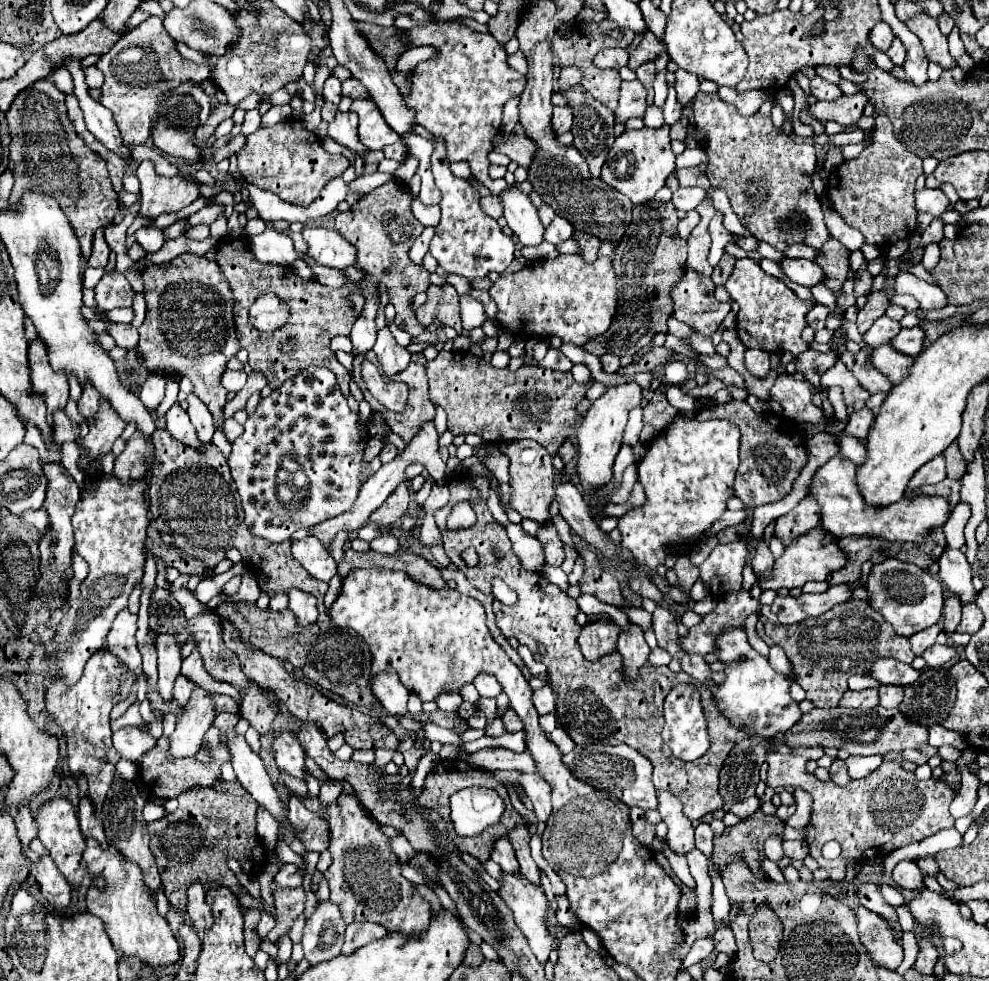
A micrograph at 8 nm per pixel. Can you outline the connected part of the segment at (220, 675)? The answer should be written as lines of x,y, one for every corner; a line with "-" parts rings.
180,613
174,617
174,624
170,627
158,627
157,632
159,634
173,633
177,635
177,642
181,648
186,644
188,637
193,636
193,639
195,639
195,647
197,647
197,651
201,653
203,665
205,665
207,673
209,673
215,681
225,681
225,683
229,683
229,685
233,685
233,687
239,687
239,689
249,687
249,685
253,683
253,681
247,679
247,675
243,673
241,663
239,663
239,657
225,647
223,637
221,637
223,629
221,629
221,625
219,625
219,617
217,617
217,615
213,615
213,613
201,613
201,615
196,615
187,621
184,614

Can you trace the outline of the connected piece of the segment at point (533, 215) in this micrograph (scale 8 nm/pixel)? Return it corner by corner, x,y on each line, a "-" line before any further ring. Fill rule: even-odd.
509,189
501,193
503,207
505,207
505,219
507,225
513,229
513,233
519,237
523,245
541,245
545,227
537,215
537,209
529,201
529,197
517,189

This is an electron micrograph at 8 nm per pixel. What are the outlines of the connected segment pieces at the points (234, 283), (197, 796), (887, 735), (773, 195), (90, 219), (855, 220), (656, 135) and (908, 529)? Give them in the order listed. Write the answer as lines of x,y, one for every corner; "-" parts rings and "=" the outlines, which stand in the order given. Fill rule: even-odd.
223,237
217,247
217,263
229,281
233,289
235,299
235,329
237,337
241,341
241,347
249,351
249,365
253,371
261,371
267,377
267,383
271,389
281,387
287,379
293,379
299,371
307,369
309,365
315,367
327,367
335,373
339,387
343,389
343,395
349,397
349,371
335,359
335,353
329,349
329,341
337,335
349,335
353,323
361,315
353,301
353,293
361,293
359,285
361,281
349,281
339,289
331,289
327,285
321,285
317,281
303,281
291,267
283,265
263,265
259,263
249,249
237,249
237,247
249,247
245,241
237,241
233,237
-
263,291
271,291
273,295
279,295
283,303
287,303
291,315
279,331
255,331
249,321
249,307
255,303
=
193,787
191,791
183,791
177,801
177,811
167,813
153,823
147,823
151,835
151,853
155,855
169,907
175,911
187,911
187,889
193,883
223,885
239,897
245,887
229,869
227,857
237,859
241,871
249,877
255,877
259,869
265,867
265,849
261,837
257,835
259,805
255,803
255,799
251,799
251,795
237,797
205,787
=
833,707
833,709
813,709
809,713
805,713
799,723
795,723
795,727
791,731
787,731
785,735
787,745
789,747
835,747
835,749
845,749
849,751
849,755
885,755
889,751
901,751
901,749
917,749
919,745
927,743
927,727
915,725
911,723
899,709
883,709
883,707
875,707
875,709
841,709
841,707
=
697,93
693,101
693,111
697,127
707,133
705,153
711,159
707,165
707,179
713,187
723,187
727,191
731,207
739,215
741,223
757,239
767,241
779,251
785,251
789,245
795,243
823,247
823,243
829,239
829,229
825,227
821,203
811,187
811,175
817,167
815,147
795,143
779,127
773,125
771,117
763,117
761,113
755,113
753,117
739,115
739,111
733,105
721,101
715,93
=
43,79
33,83
27,91
21,91
13,99
5,117
11,133
7,171
15,177
9,203
17,203
27,189
51,195
59,207
63,207
63,213
81,243
83,257
87,259
95,229
109,225
119,207
105,161
95,155
75,133
67,117
65,95
51,83
51,79
=
877,115
875,117
875,127
873,127
873,143
871,147
867,147
857,159
845,161
843,165
839,165
831,175
829,175
829,183
827,183
827,195
829,201
833,203
835,211
843,217
843,221
853,227
859,229
867,243
871,245
893,245
899,239
907,239
917,225
917,209
915,209
915,201
913,201
913,191
915,191
915,179
923,173
921,167
921,159
907,151
893,135
893,125
885,115
=
663,125
659,129
643,127
635,131
625,131
615,139
613,147
609,149
607,161
601,169
601,179
613,189
627,195
633,205
639,205
651,201
673,171
675,171
675,155
671,151
669,125
=
835,455
829,459
819,471
815,471
811,485
807,487
807,495
813,497
821,505
821,527
835,537
849,535
869,535
879,537
889,543
923,543
937,527
943,527
951,517
951,503
941,495
913,495
899,499
887,507
871,507
863,499
863,493
857,485
857,465
845,459
843,455

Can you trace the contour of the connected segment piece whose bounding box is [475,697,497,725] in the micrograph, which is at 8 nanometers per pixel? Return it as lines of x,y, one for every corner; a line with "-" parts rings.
480,697
479,702
475,707
477,710
481,710
485,713
487,725
491,725
491,723
495,721
495,713
497,713
495,699

